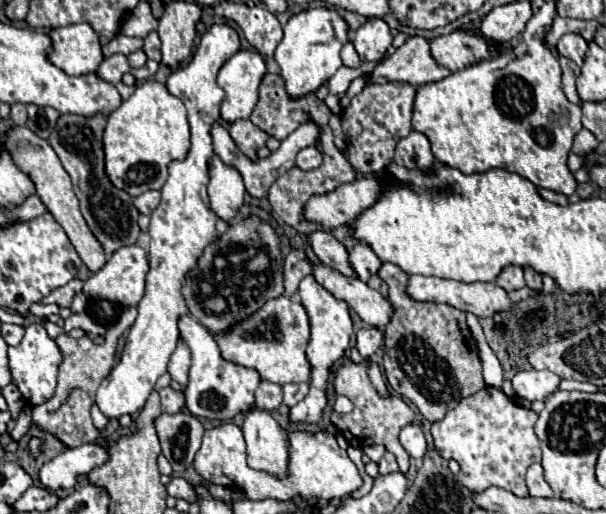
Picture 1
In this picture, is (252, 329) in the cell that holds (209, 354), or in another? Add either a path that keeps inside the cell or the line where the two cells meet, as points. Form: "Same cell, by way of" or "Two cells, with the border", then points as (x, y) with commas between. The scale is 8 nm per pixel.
Two cells, with the border (215, 336), (224, 359), (244, 367), (256, 369), (260, 373), (261, 380)

